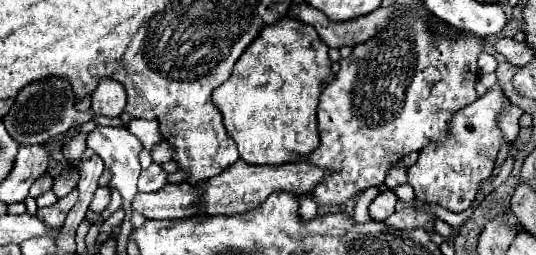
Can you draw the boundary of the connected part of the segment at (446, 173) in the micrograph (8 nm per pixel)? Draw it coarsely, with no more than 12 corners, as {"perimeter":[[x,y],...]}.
{"perimeter":[[496,83],[408,169],[418,199],[472,205],[502,145]]}

